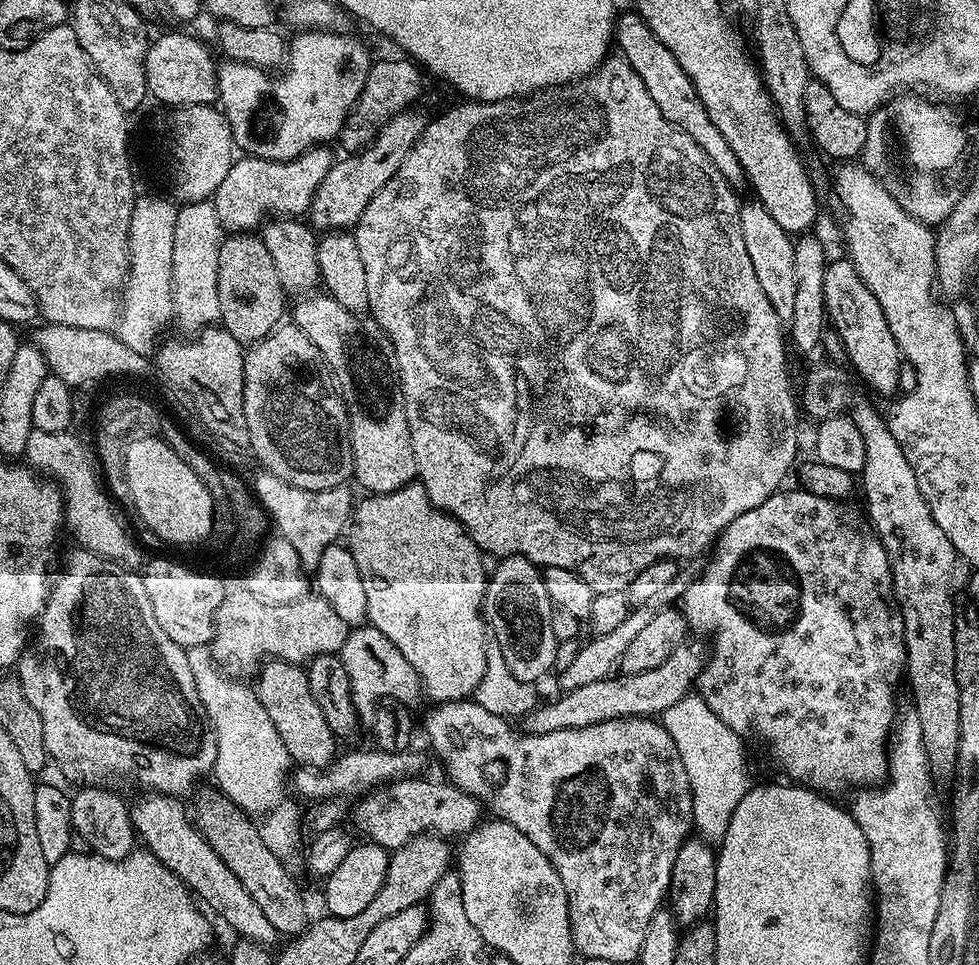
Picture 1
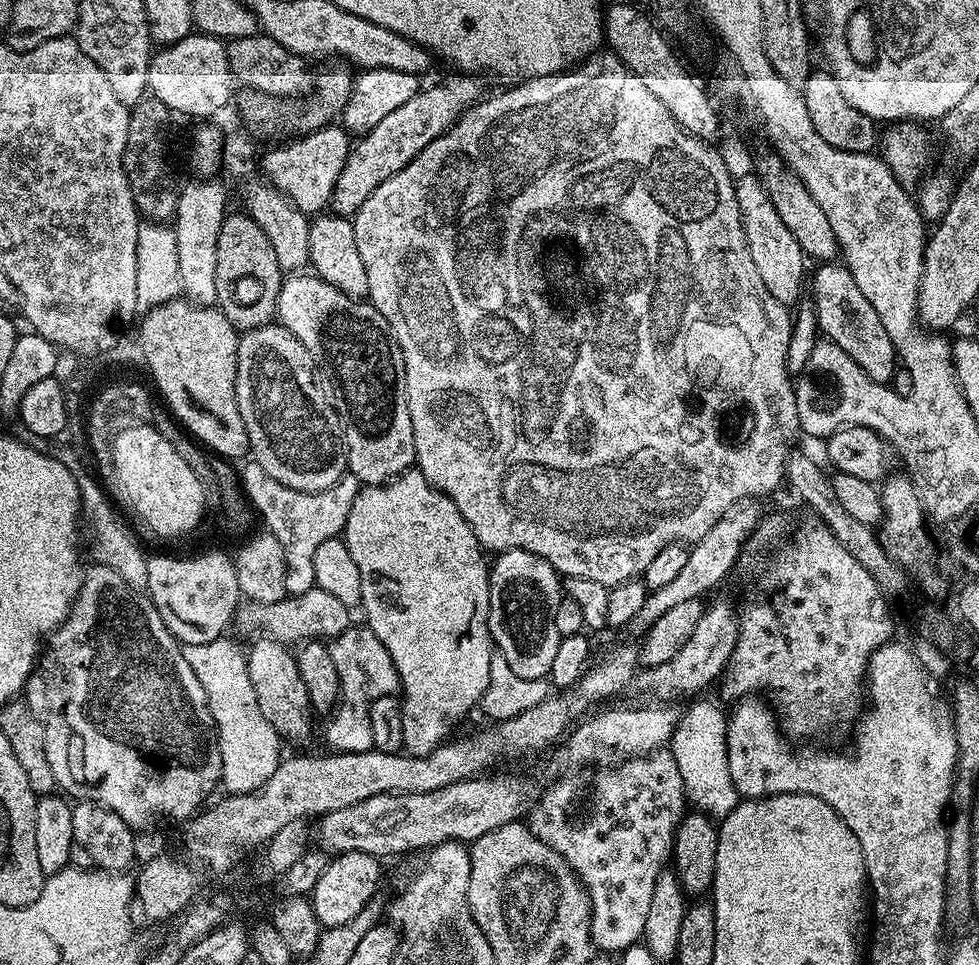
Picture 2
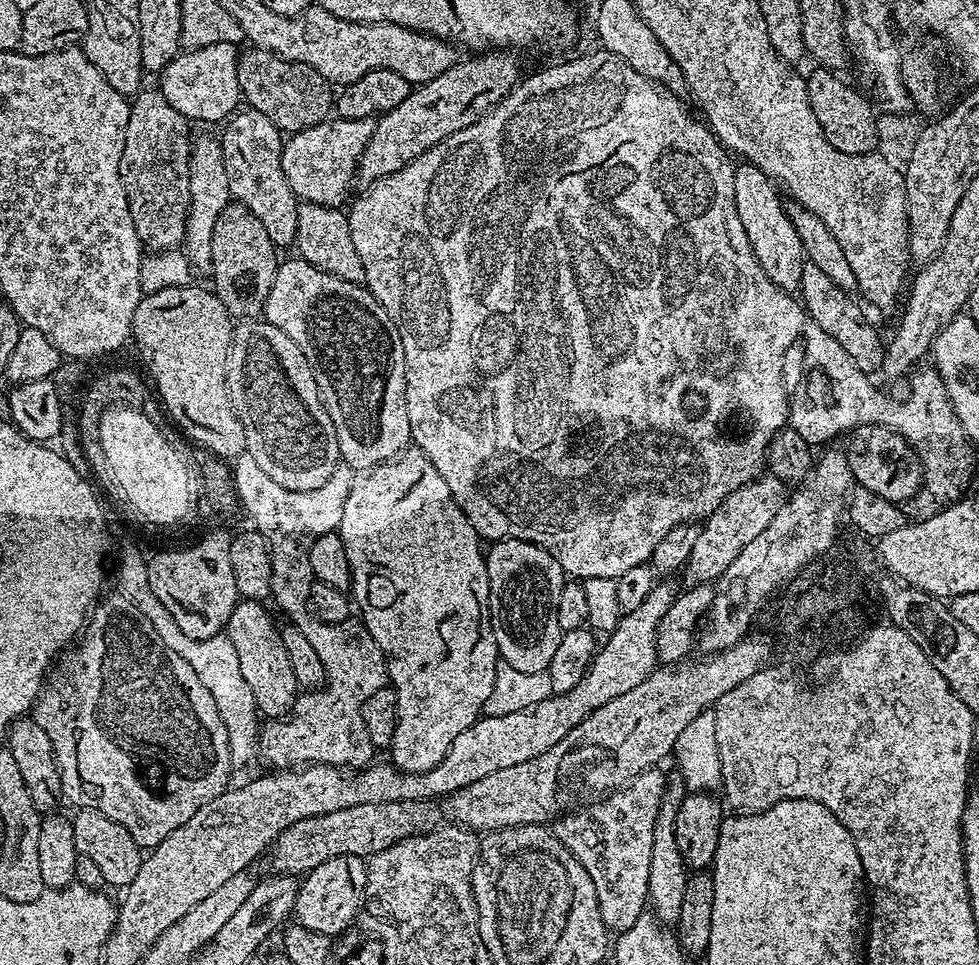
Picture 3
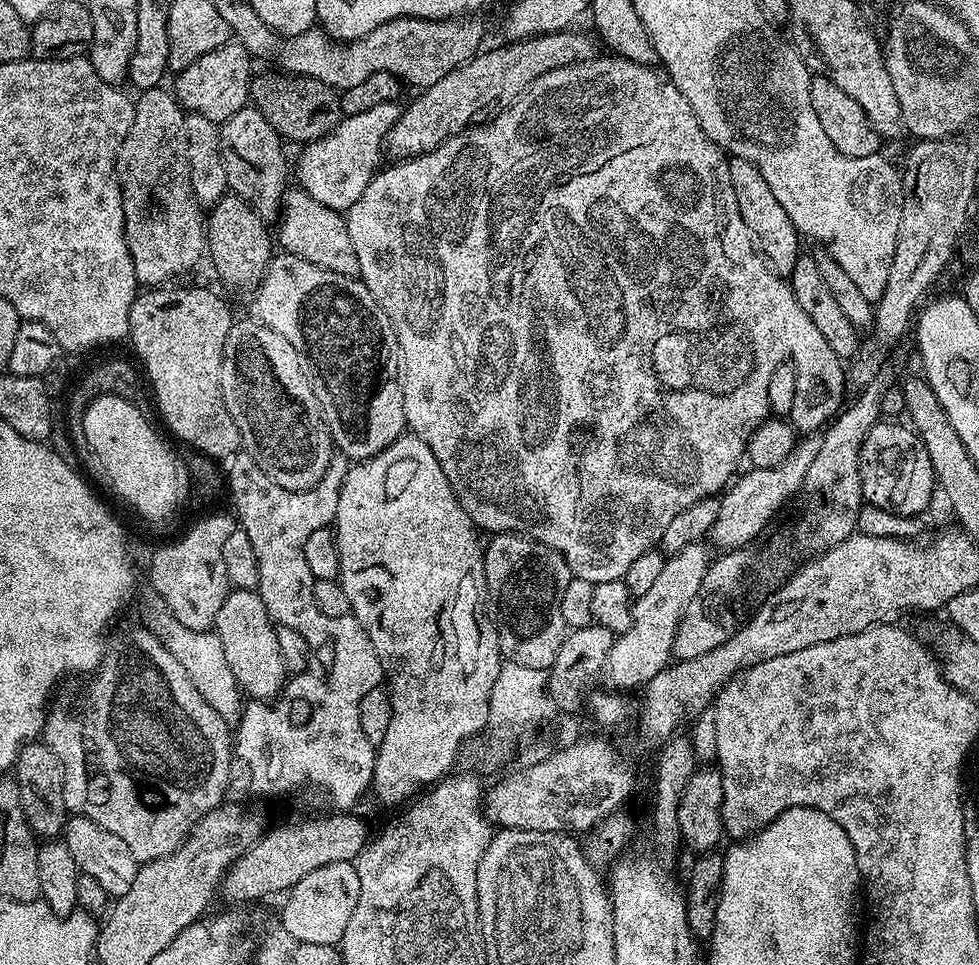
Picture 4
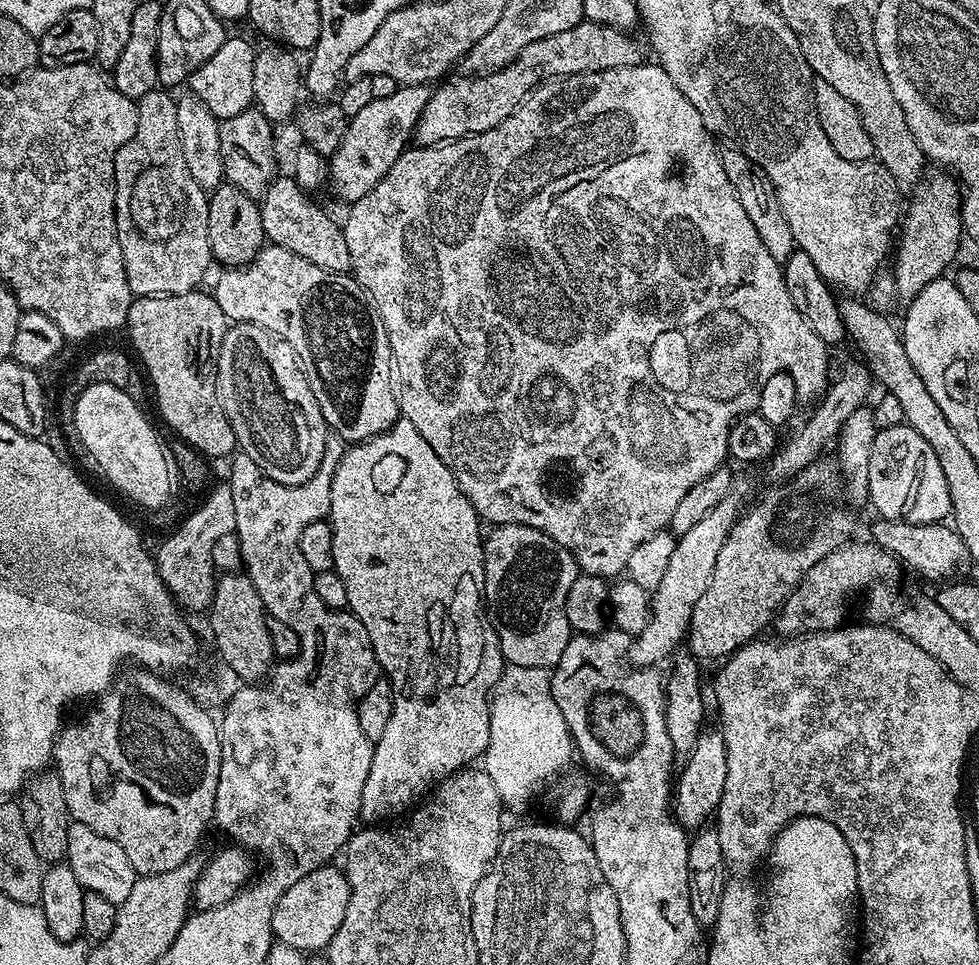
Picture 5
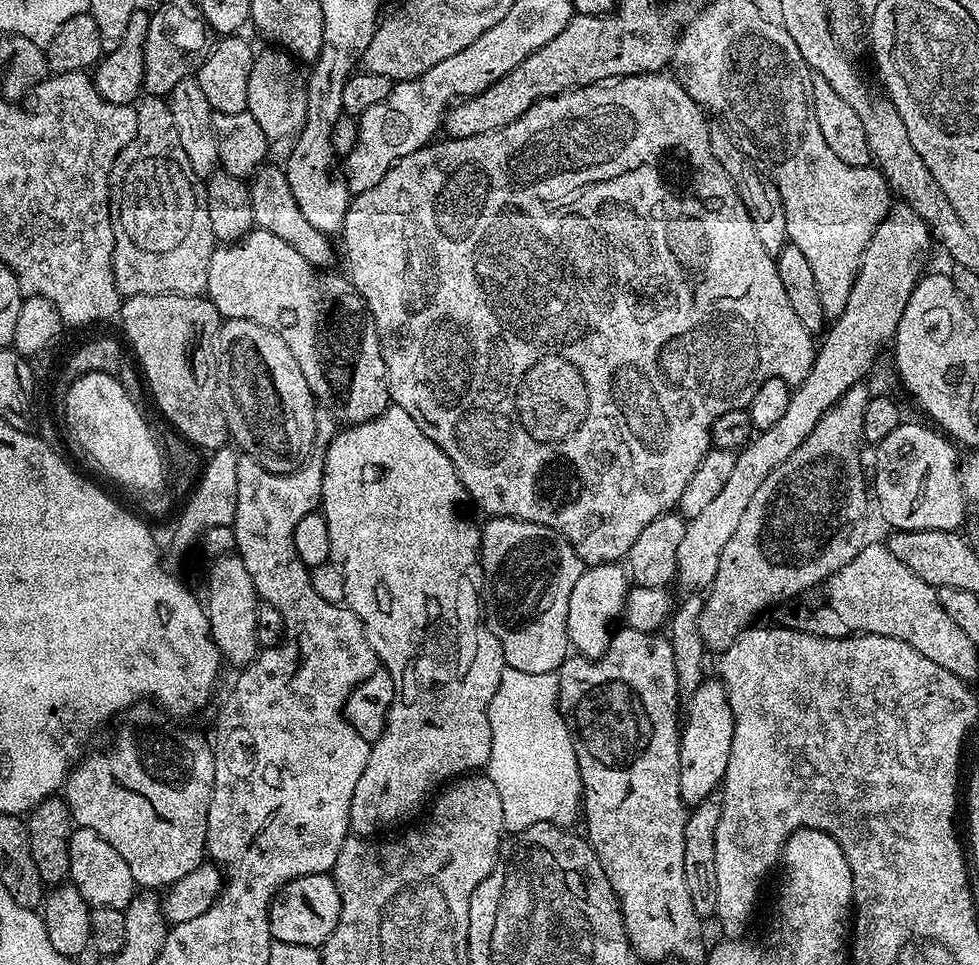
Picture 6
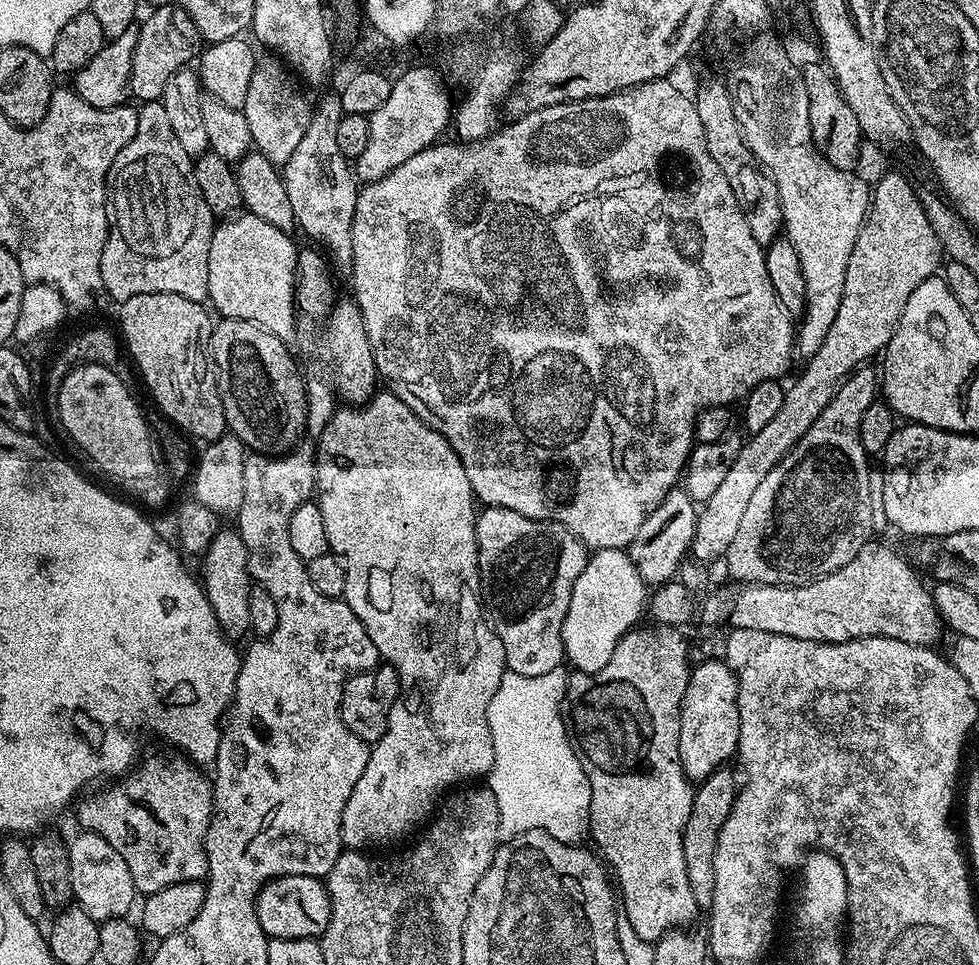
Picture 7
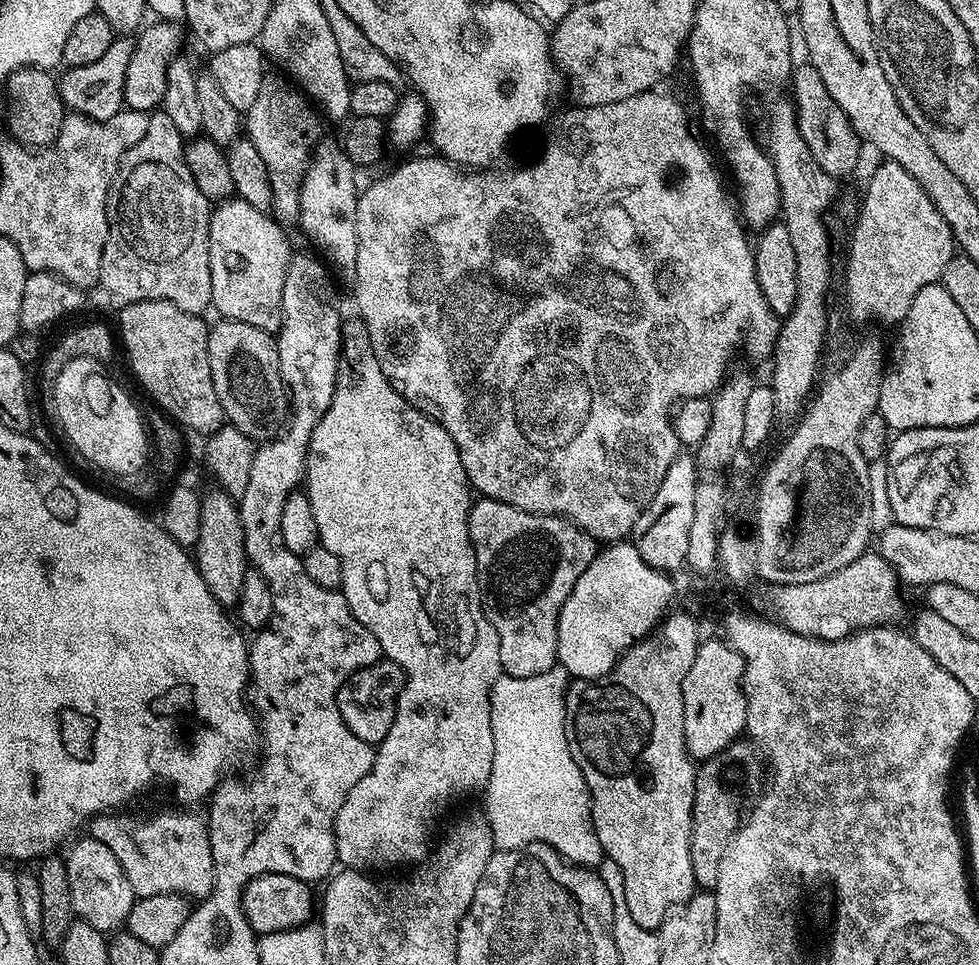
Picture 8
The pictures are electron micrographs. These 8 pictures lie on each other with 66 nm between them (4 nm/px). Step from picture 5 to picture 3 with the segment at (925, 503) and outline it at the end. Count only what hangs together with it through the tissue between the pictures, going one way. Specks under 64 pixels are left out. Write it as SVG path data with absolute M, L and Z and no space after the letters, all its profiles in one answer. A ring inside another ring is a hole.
M862 425L851 430L847 437L846 455L853 481L866 490L874 490L878 498L886 498L892 504L903 505L922 488L920 460L908 445L908 440L894 430L882 425Z

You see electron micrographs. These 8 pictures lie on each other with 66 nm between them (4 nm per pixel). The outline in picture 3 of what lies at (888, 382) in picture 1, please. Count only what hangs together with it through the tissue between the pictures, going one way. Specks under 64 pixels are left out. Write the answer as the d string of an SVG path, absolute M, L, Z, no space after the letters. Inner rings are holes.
M805 263L798 296L804 305L807 319L834 338L846 350L846 353L850 354L862 371L868 374L878 366L882 366L884 357L882 336L880 340L879 334L864 321L864 312L852 301L853 297L843 292L838 286L834 286L830 278L826 278L826 274L818 270L818 266Z

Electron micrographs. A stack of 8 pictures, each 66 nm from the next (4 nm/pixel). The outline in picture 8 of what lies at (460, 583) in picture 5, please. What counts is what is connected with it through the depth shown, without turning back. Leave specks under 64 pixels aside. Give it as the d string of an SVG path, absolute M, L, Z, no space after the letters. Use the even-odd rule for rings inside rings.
M365 354L358 357L352 364L352 372L357 377L352 376L349 380L339 381L334 398L330 402L330 410L322 414L322 422L318 422L318 426L314 426L312 431L306 465L306 491L310 498L310 506L314 509L314 522L318 526L319 547L330 550L330 554L334 554L338 562L342 562L340 588L354 618L358 618L358 622L362 622L362 626L366 626L366 630L370 630L370 634L378 638L381 653L404 671L404 689L398 698L394 726L390 726L390 734L386 734L386 738L382 738L382 742L375 749L376 757L366 778L362 778L362 782L358 782L358 786L354 786L354 790L346 794L346 802L342 810L338 810L338 818L334 822L337 861L344 868L376 870L372 868L396 868L399 864L408 864L407 866L419 864L430 851L430 845L433 843L432 831L435 830L440 815L447 810L448 803L458 799L459 796L466 795L467 792L476 792L479 788L480 791L487 789L494 762L494 730L490 722L490 698L494 682L502 674L502 669L500 639L494 626L486 618L484 605L480 603L480 583L476 577L476 559L470 542L468 515L474 503L474 492L469 485L466 470L462 466L458 446L454 446L454 438L446 434L446 430L437 420L431 420L426 414L422 414L413 404L406 402L402 394L394 390L394 386L390 386L375 356Z

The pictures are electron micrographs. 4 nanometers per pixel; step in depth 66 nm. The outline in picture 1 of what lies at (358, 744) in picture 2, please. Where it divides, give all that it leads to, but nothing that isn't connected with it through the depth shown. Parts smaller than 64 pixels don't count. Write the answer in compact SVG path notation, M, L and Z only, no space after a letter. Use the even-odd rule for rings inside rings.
M371 626L353 627L338 655L346 666L346 674L350 674L352 701L357 721L361 725L370 726L374 722L376 705L385 698L400 698L403 692L421 691L418 674L410 662L402 658L402 650L398 650L398 646L394 646L394 642L390 642L382 630Z

